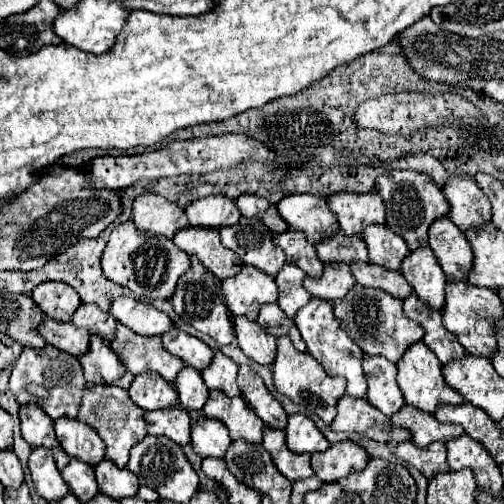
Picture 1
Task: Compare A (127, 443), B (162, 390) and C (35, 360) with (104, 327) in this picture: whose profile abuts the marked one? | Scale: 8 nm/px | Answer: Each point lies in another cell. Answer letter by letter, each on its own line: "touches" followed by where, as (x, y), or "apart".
A: apart
B: apart
C: apart

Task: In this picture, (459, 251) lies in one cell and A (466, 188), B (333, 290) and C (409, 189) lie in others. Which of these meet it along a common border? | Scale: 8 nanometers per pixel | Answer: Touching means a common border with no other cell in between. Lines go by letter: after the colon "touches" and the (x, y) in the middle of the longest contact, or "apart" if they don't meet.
A: touches (456, 225)
B: apart
C: touches (430, 226)

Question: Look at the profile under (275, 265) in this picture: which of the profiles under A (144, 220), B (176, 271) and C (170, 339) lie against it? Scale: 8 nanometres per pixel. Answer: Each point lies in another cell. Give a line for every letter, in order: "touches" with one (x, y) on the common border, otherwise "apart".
A: apart
B: apart
C: apart

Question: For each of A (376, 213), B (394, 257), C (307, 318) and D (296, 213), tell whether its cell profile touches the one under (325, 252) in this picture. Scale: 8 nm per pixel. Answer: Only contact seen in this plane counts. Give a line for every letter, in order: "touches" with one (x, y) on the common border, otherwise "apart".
A: touches (349, 235)
B: touches (366, 247)
C: apart
D: touches (327, 239)

